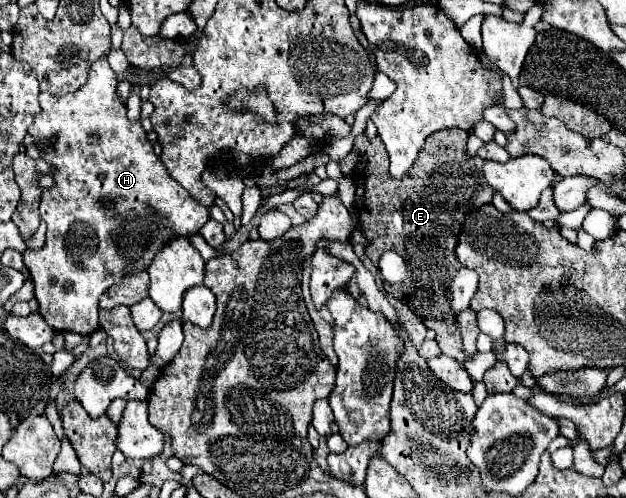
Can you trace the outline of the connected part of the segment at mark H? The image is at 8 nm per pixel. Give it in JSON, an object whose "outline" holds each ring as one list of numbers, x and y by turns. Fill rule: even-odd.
{"outline":[[105,58,101,60,95,60,89,68,89,80,85,86,81,86,79,90,71,92,71,94,65,94,61,98,49,94,49,92,41,92,39,94,39,104,41,104,41,112,35,116,35,122,33,126,29,128,29,134,37,140,51,140,53,136,57,136,57,142,55,144,39,144,39,148,45,150,43,158,55,166,55,186,49,188,49,190,43,190,43,196,41,196,41,218,47,222,47,242,41,250,25,250,23,252,23,262,33,278,33,284,35,284,35,298,39,302,39,314,45,318,45,322,53,328,53,330,59,330,59,332,77,332,81,336,85,334,93,334,97,328,99,328,99,296,113,284,117,284,123,276,131,274,133,270,145,270,149,266,149,262,153,260,153,254,157,254,157,250,161,250,161,246,165,246,165,242,169,242,169,238,173,234,181,234,181,236,187,236,187,234,195,234,199,232,199,228,209,220,209,208,197,204,191,194,177,182,169,176,169,172,165,170,165,166,161,164,161,160,155,156,153,152,153,144,147,140,147,134,145,130,141,128,139,122,131,122,127,118,127,110,125,110,125,104,119,100,117,96,117,74,109,68,109,62]]}

